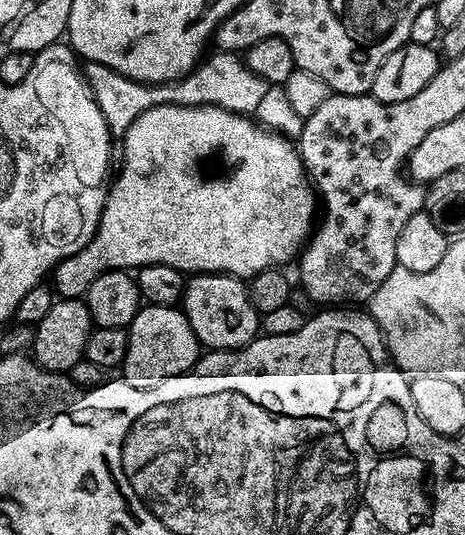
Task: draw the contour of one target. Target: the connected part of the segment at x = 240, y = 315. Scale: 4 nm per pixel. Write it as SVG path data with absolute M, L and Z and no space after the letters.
M196 273L185 282L184 298L182 300L184 316L190 321L194 333L200 339L201 344L208 349L231 351L238 347L245 347L247 343L257 338L261 330L262 316L254 309L254 305L248 296L248 284L245 280L237 279L235 275L217 275L215 273Z

